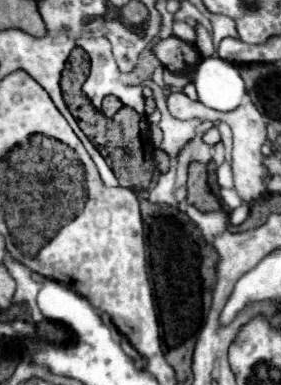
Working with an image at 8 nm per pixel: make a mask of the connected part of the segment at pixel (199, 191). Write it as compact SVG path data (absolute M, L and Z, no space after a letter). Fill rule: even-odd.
M197 163L197 167L193 167L193 169L197 169L197 171L191 173L191 183L189 183L189 191L191 193L189 193L189 199L193 199L193 205L197 209L201 209L201 211L219 211L221 203L219 203L219 199L215 195L211 195L211 189L209 189L207 179L205 179L205 175L207 175L205 165ZM193 177L197 177L197 179L193 181Z

